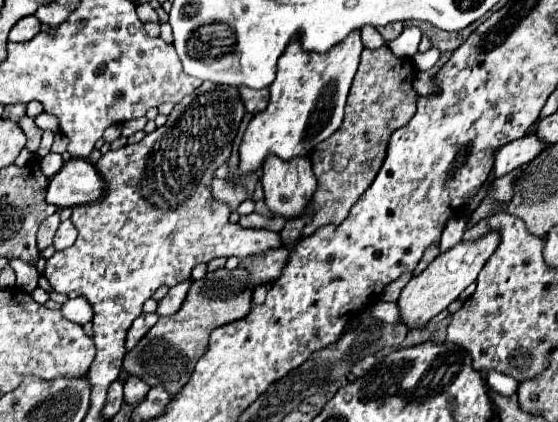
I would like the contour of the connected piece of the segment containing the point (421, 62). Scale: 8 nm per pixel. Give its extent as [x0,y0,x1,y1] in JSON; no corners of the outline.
[414,47,440,71]

